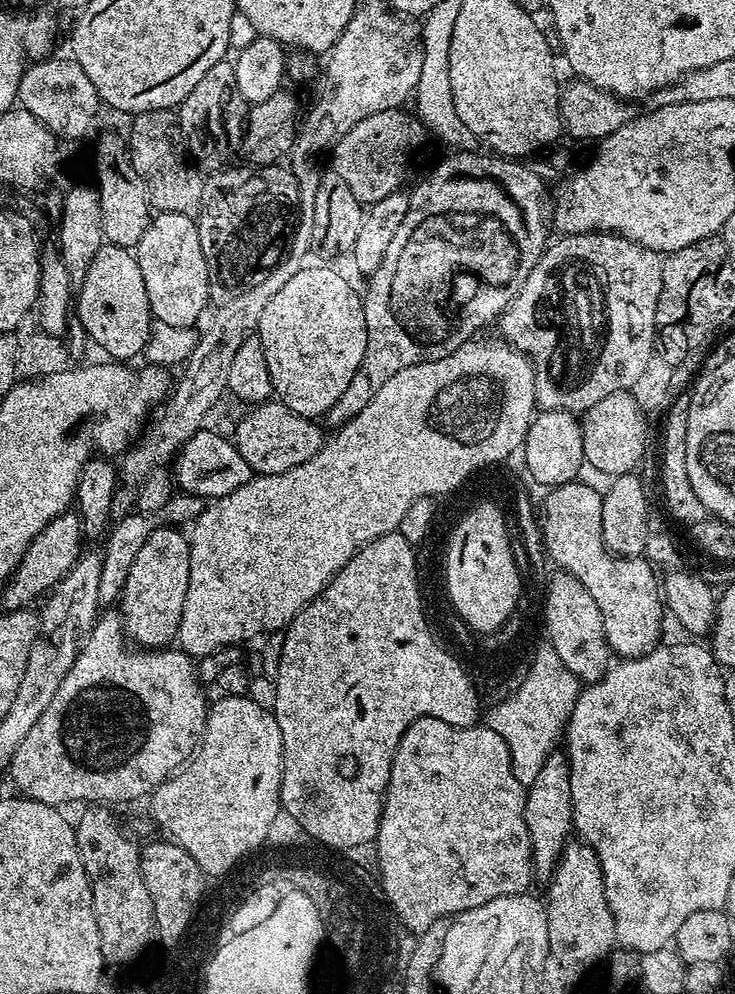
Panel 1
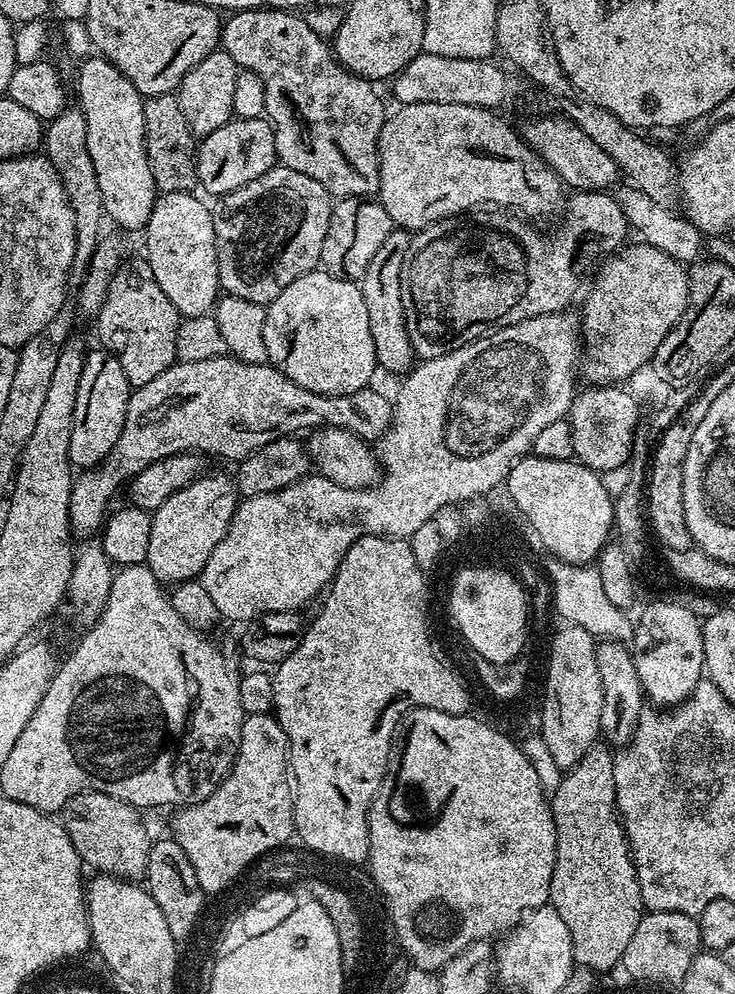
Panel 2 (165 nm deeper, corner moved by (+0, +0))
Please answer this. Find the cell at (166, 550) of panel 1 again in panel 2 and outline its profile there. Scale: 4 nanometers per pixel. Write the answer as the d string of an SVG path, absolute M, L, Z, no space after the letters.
M201 474L198 479L187 484L185 488L178 488L173 496L164 497L162 506L158 506L152 513L150 550L146 561L148 569L155 574L161 585L175 586L182 583L183 580L195 580L203 573L206 562L210 562L210 554L214 554L214 546L218 546L218 542L222 542L222 538L228 532L228 524L236 512L237 503L236 481L231 475Z

